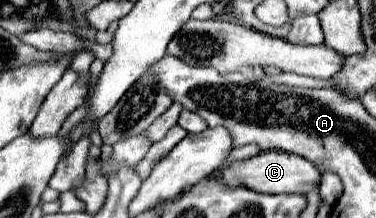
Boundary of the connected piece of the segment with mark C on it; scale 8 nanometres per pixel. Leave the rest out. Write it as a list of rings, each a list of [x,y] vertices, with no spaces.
[[[261,152],[249,160],[243,162],[235,162],[231,164],[225,174],[223,174],[227,184],[243,184],[249,186],[255,192],[263,192],[263,194],[309,194],[311,190],[315,190],[321,182],[321,172],[317,170],[317,166],[309,160],[305,160],[299,154],[291,154],[291,152]]]

